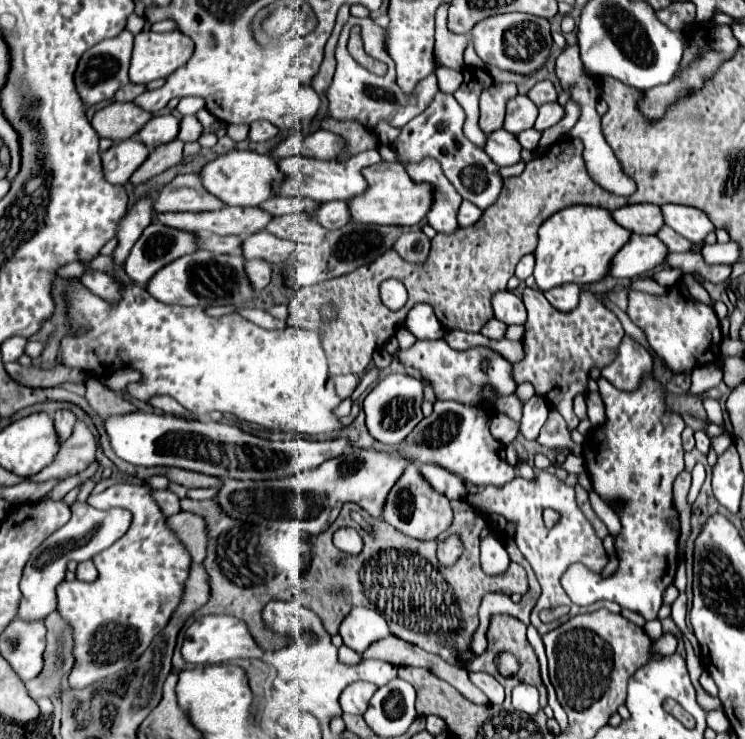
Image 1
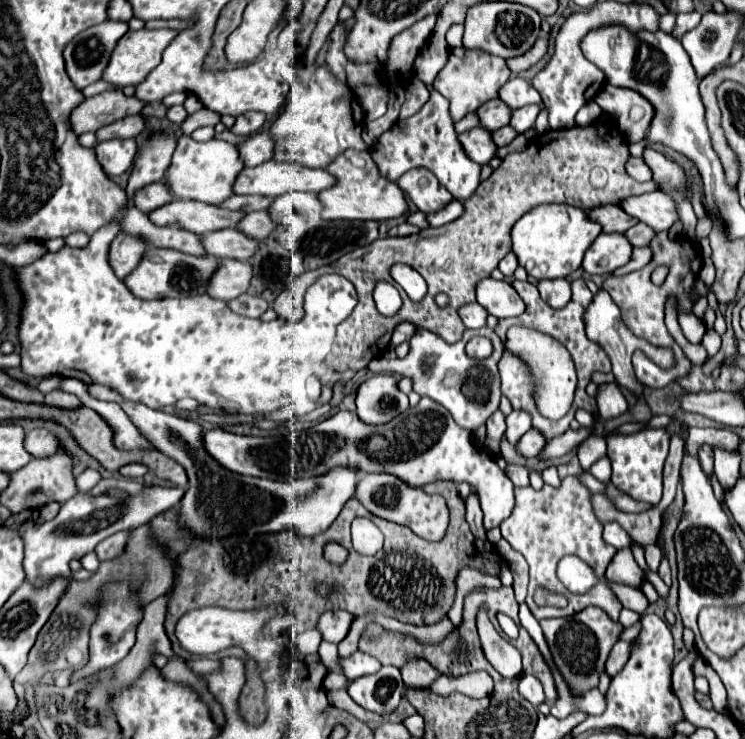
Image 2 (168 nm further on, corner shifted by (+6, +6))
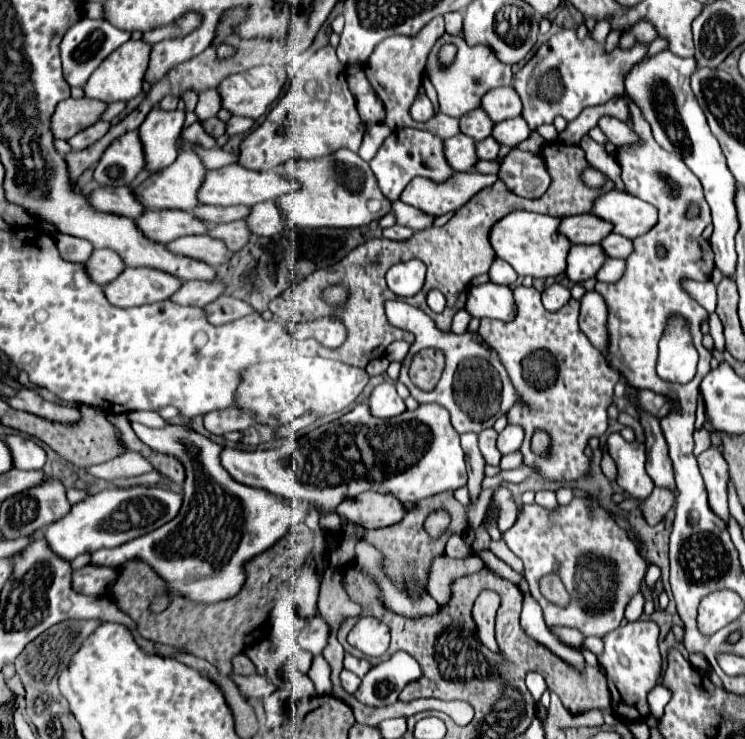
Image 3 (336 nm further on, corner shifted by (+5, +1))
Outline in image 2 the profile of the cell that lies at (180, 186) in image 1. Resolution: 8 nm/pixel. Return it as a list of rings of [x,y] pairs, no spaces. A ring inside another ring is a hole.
[[[164,181],[150,183],[134,193],[134,207],[142,213],[150,213],[152,209],[166,205],[168,201],[174,201],[174,197],[172,193],[168,193],[168,185],[164,185]]]

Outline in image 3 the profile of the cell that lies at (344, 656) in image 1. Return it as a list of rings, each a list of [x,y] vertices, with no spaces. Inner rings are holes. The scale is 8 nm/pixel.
[[[343,670],[343,672],[341,672],[341,684],[343,684],[343,688],[345,688],[349,694],[353,694],[353,692],[359,688],[361,680],[359,680],[359,678],[357,678],[353,672]]]

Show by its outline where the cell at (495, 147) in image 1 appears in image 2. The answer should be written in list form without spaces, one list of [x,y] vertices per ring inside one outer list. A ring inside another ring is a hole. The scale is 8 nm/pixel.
[[[474,127],[466,133],[460,133],[458,141],[460,141],[462,149],[466,151],[466,155],[472,161],[476,161],[478,165],[486,165],[496,153],[496,145],[492,145],[492,135],[480,127]]]

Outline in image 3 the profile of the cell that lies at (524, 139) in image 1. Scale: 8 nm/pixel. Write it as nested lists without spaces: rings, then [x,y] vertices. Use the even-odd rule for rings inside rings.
[[[489,136],[481,142],[477,142],[477,156],[481,160],[495,160],[499,154],[499,148],[501,148],[501,144],[493,136]]]

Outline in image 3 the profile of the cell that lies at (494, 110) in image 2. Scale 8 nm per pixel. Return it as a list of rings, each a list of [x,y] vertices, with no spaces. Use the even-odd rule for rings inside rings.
[[[477,108],[477,110],[471,110],[469,114],[465,114],[461,118],[461,132],[471,136],[473,140],[483,140],[487,136],[491,136],[493,132],[493,122],[489,120],[489,116],[485,116],[485,110]]]

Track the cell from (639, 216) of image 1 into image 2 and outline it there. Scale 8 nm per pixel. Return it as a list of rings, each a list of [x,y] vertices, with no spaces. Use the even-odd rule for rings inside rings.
[[[602,205],[588,211],[588,219],[602,227],[602,233],[624,233],[638,221],[632,221],[618,205]]]

